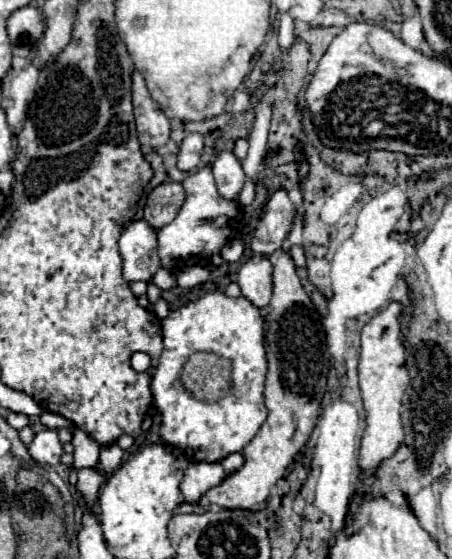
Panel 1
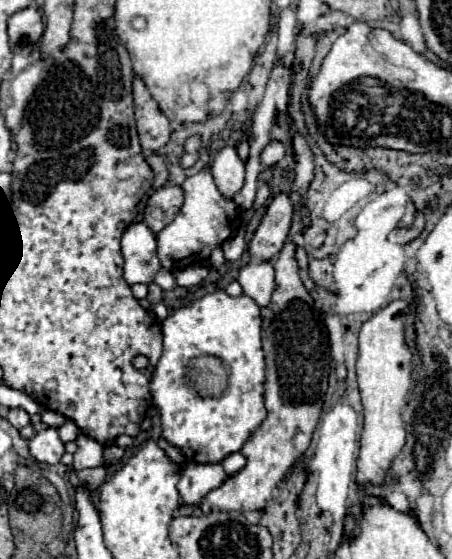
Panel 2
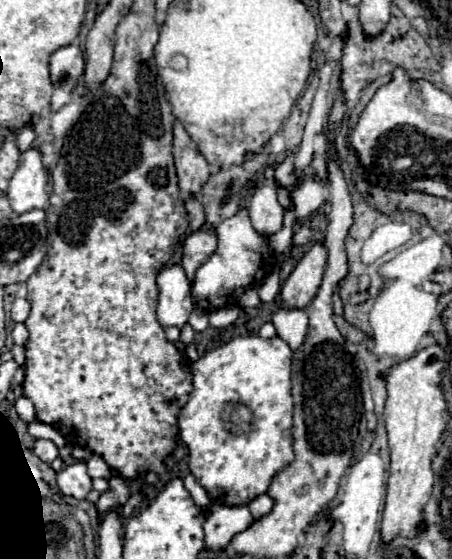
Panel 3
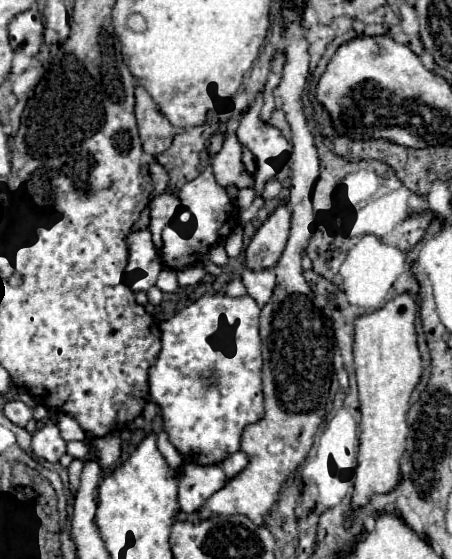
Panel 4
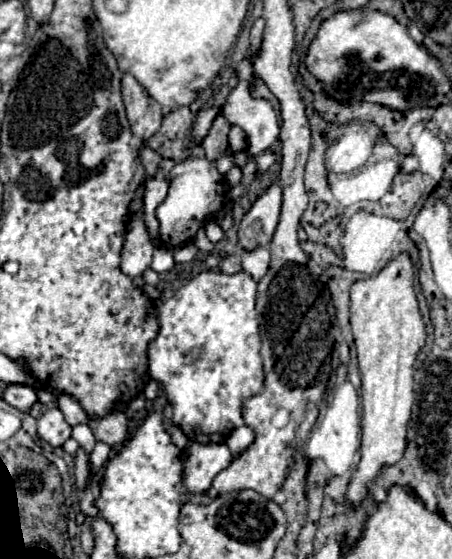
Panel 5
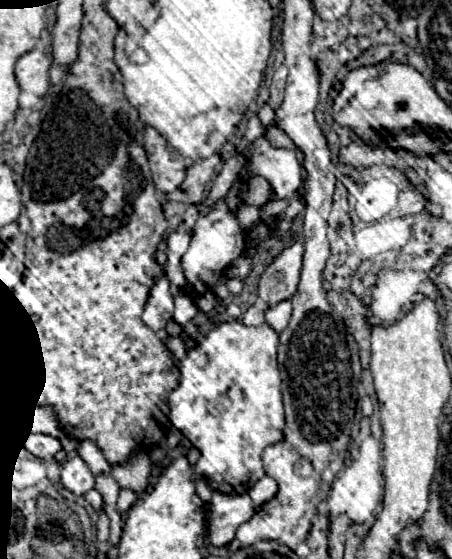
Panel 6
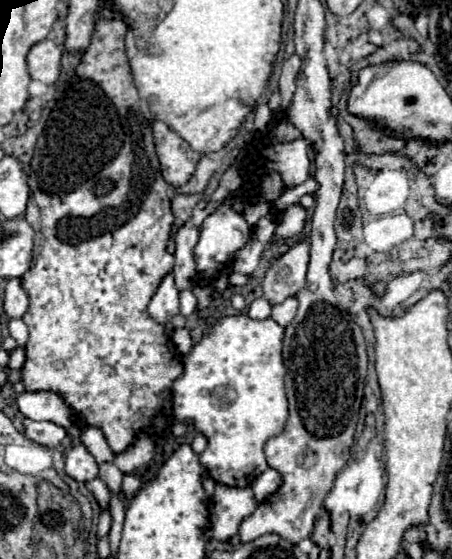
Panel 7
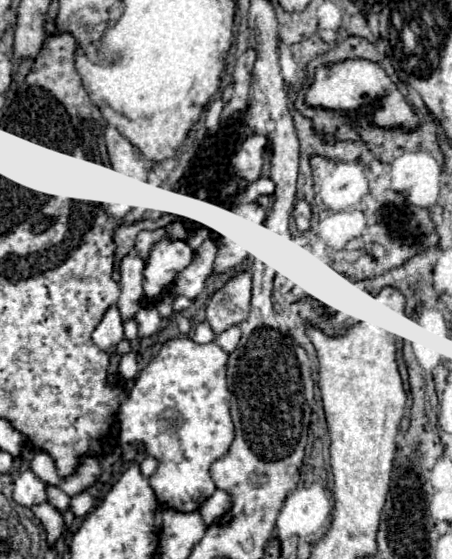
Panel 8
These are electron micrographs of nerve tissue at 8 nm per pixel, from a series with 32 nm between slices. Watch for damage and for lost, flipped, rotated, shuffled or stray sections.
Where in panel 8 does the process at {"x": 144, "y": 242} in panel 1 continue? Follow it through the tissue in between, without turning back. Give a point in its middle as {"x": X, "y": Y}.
{"x": 107, "y": 335}

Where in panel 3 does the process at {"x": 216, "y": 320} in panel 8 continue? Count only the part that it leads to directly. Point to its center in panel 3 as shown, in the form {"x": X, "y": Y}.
{"x": 302, "y": 288}

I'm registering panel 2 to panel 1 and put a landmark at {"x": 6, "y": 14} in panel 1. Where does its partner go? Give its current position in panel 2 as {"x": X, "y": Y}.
{"x": 6, "y": 14}

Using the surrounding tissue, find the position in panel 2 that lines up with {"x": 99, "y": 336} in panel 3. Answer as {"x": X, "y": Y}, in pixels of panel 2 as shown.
{"x": 67, "y": 299}

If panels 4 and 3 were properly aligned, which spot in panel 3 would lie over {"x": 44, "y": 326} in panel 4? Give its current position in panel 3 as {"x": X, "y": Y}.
{"x": 75, "y": 362}

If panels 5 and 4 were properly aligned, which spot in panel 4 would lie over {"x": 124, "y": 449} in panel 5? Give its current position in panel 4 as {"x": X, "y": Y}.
{"x": 119, "y": 467}

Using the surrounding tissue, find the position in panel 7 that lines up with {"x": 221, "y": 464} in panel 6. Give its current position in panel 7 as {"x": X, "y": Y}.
{"x": 225, "y": 456}

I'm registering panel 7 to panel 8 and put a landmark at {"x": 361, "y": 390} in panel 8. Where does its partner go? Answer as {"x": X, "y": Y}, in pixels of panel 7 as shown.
{"x": 415, "y": 369}

